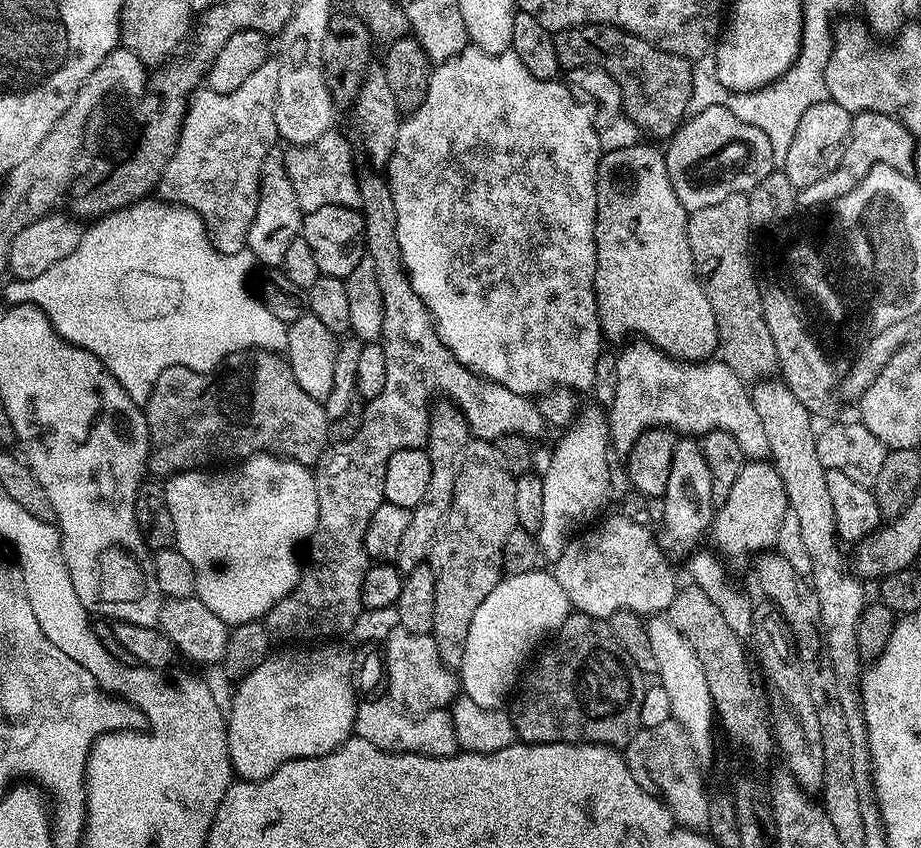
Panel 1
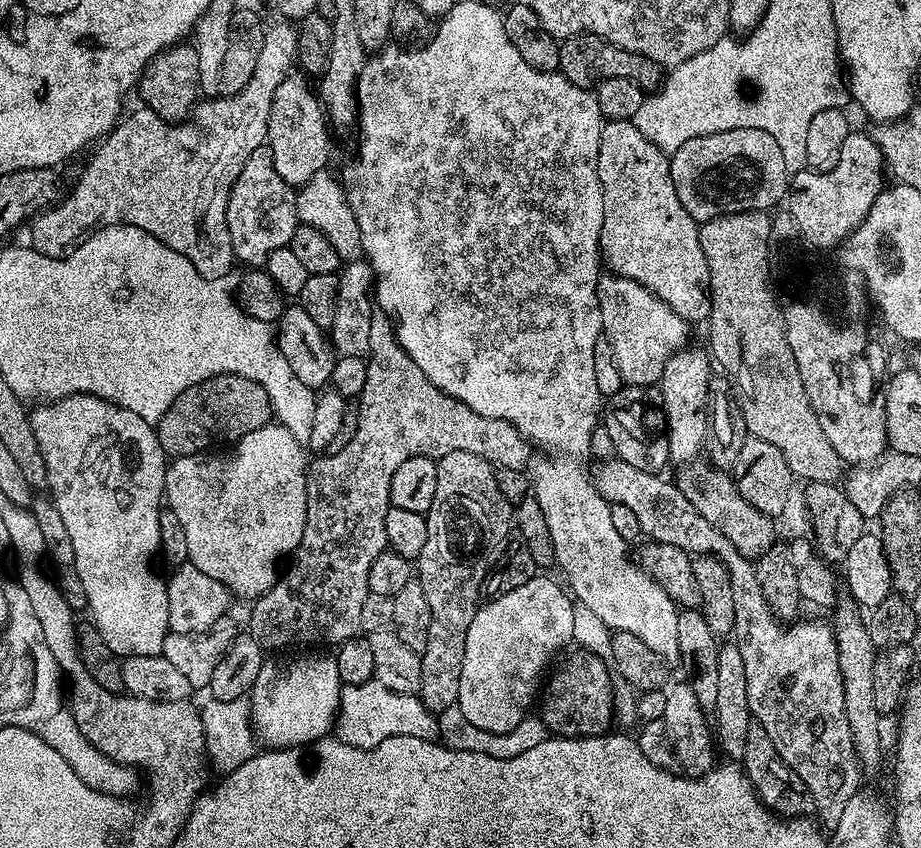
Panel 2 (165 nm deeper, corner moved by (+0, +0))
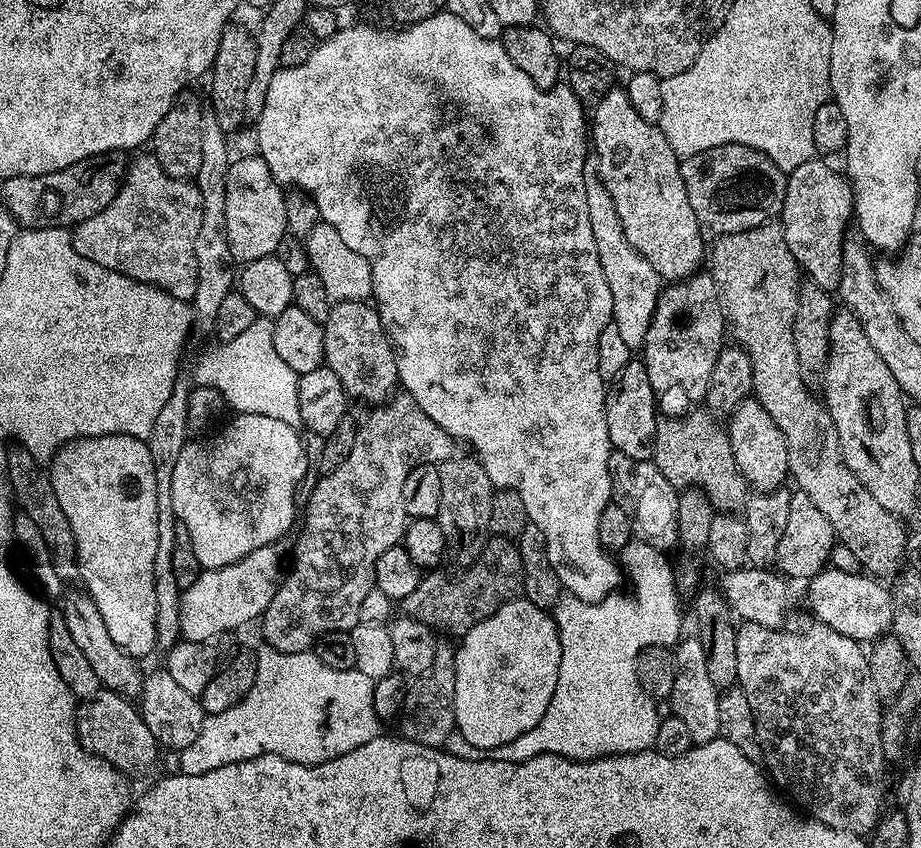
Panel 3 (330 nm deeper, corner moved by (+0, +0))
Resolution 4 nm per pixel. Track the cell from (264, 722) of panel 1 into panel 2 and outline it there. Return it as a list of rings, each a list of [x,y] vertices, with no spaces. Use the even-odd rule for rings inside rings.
[[[335,655],[292,656],[289,660],[265,659],[250,693],[250,715],[255,739],[272,750],[299,748],[323,740],[333,731],[336,714],[340,711],[341,682]]]

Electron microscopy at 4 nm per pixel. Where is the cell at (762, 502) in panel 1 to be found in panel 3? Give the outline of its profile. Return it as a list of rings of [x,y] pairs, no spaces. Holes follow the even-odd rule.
[[[755,398],[742,401],[733,410],[726,427],[734,450],[734,462],[738,462],[738,470],[744,475],[745,482],[756,492],[774,492],[789,479],[786,438],[782,430],[778,430],[774,418],[766,414]]]

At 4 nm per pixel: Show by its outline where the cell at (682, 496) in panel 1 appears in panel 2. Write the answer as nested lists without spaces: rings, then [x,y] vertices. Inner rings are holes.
[[[685,346],[672,355],[660,375],[658,400],[664,403],[664,420],[668,423],[668,459],[673,465],[687,466],[704,452],[708,433],[708,382],[710,356],[703,347]]]

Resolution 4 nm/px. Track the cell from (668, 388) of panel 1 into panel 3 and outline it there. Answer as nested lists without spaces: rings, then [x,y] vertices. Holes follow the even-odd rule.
[[[585,175],[586,206],[590,214],[590,230],[594,230],[594,242],[598,246],[598,262],[602,262],[602,274],[606,274],[606,286],[610,286],[612,299],[611,323],[618,326],[618,335],[633,350],[643,349],[646,332],[650,330],[650,322],[654,318],[656,303],[662,291],[662,278],[626,242],[626,234],[622,234],[622,222],[618,219],[618,210],[614,210],[614,198],[610,198],[610,190],[601,182],[599,175]]]

